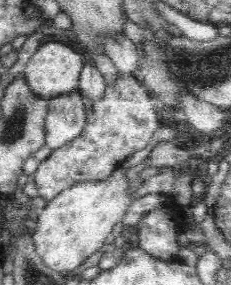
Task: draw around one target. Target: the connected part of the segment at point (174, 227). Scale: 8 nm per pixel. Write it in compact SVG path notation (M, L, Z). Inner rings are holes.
M169 195L161 208L148 211L137 222L139 245L137 248L163 263L178 259L177 241L181 229L180 207Z

